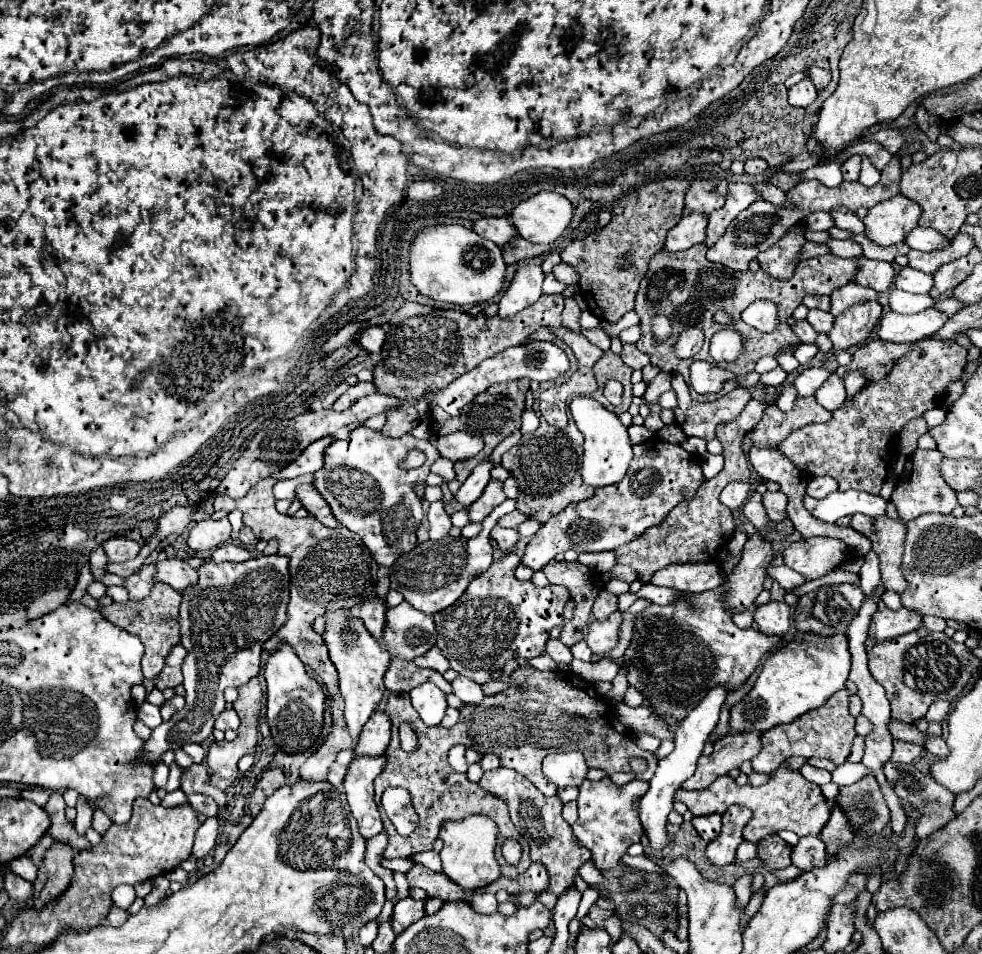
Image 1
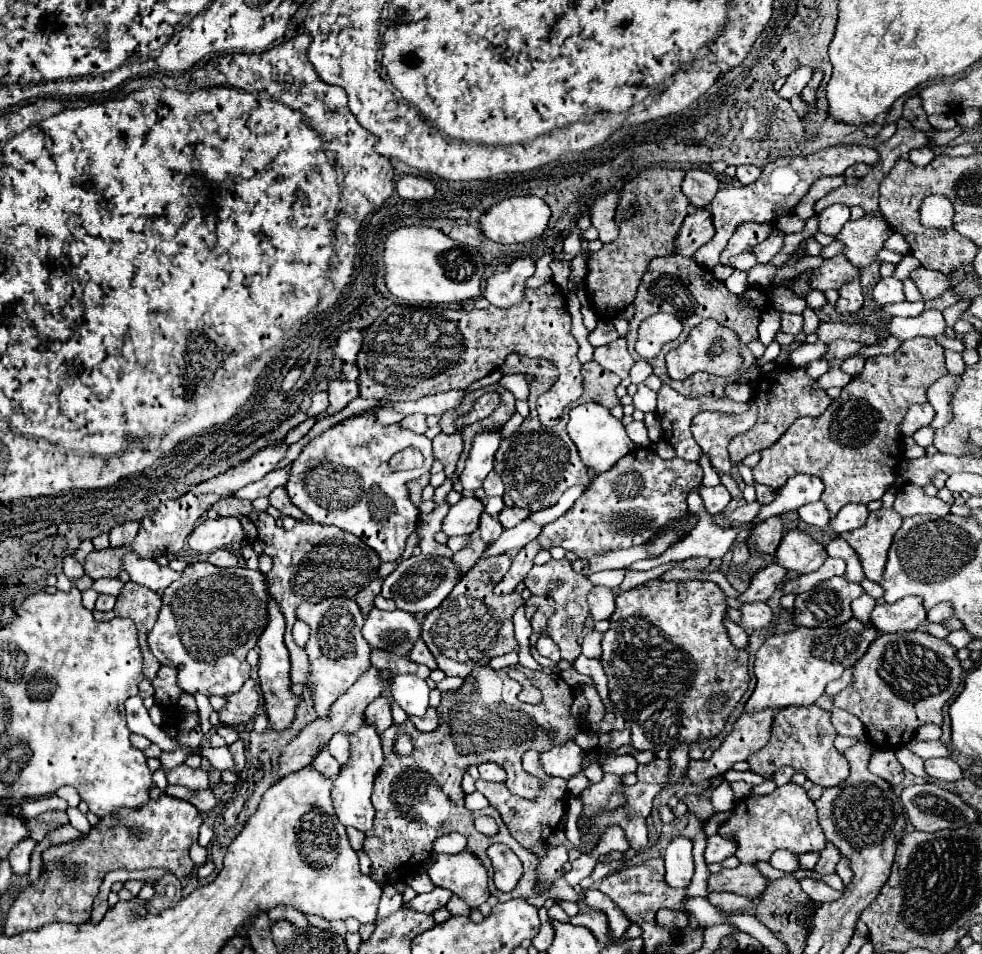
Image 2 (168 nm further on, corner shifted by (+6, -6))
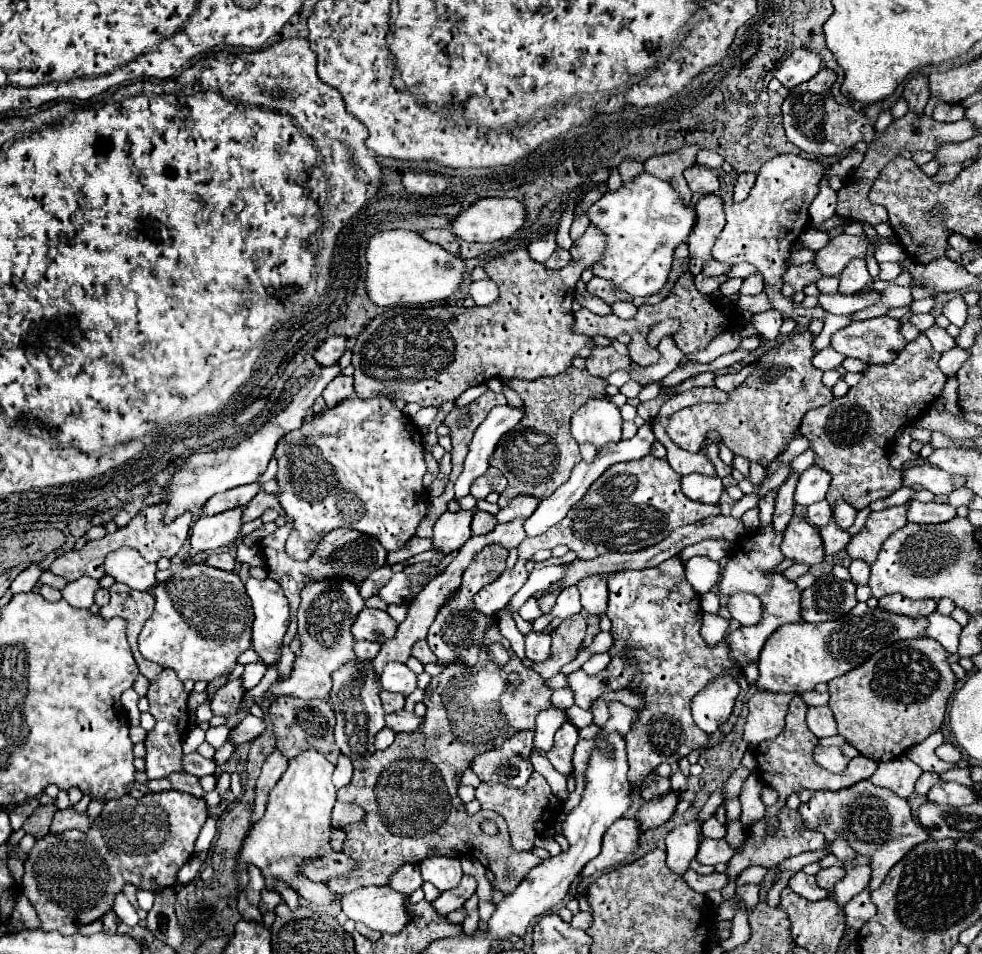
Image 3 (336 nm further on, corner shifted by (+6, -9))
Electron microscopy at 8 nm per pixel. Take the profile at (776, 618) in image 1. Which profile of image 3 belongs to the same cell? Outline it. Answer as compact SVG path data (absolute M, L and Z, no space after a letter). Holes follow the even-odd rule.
M746 592L732 594L728 600L728 610L734 620L738 620L742 626L752 626L762 620L762 604L758 598Z

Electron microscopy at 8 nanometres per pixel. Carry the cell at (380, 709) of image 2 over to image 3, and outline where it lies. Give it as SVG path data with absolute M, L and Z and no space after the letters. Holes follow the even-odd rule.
M382 690L380 692L380 700L382 700L384 714L392 714L392 712L404 708L404 696L398 696L398 694L392 694L392 692Z

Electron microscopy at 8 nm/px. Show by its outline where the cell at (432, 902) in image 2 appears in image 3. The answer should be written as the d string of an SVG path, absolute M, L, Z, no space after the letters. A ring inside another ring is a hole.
M464 876L458 888L448 890L448 892L442 892L442 894L432 902L432 906L434 906L434 910L436 910L438 914L446 916L446 914L462 908L462 904L464 904L474 892L476 892L476 880L474 880L472 876Z

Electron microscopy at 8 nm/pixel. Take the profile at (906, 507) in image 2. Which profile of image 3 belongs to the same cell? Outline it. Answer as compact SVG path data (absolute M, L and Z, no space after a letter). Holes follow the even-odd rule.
M912 500L908 504L908 522L940 524L944 520L952 520L954 516L956 516L956 508L952 508L950 504L918 502L918 500Z

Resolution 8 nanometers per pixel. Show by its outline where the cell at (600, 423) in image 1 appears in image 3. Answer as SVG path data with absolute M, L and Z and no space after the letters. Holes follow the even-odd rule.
M594 398L572 416L570 430L578 444L588 442L596 450L602 450L604 446L622 440L622 416L608 398Z

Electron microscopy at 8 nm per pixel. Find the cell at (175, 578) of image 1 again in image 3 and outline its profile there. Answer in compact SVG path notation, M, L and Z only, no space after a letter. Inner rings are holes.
M120 548L114 550L110 556L106 556L104 562L106 574L110 574L116 582L122 582L134 590L150 590L158 586L156 580L156 562L142 560L140 552L134 548Z

